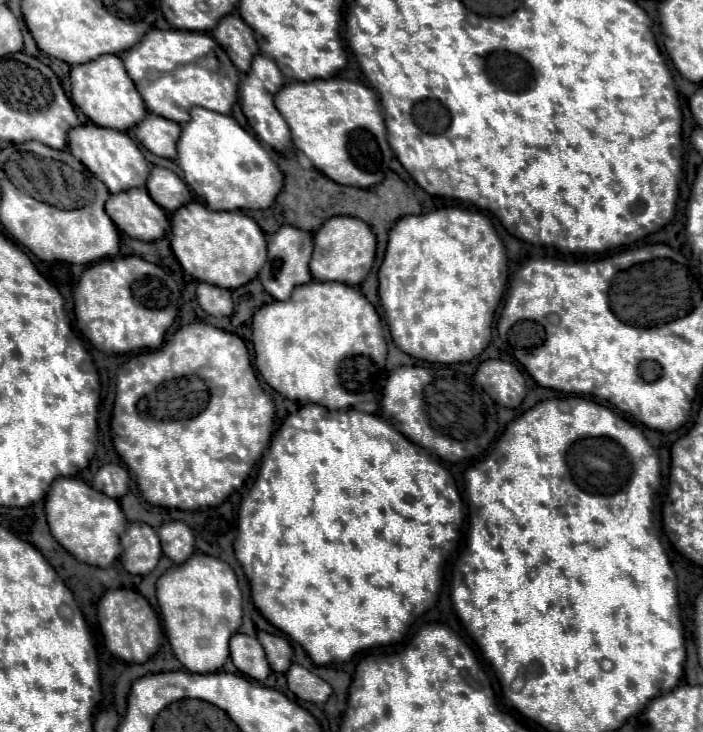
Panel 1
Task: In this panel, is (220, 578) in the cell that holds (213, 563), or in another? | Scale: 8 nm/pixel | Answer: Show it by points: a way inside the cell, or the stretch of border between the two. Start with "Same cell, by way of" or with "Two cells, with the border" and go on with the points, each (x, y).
Same cell, by way of (214, 571)

